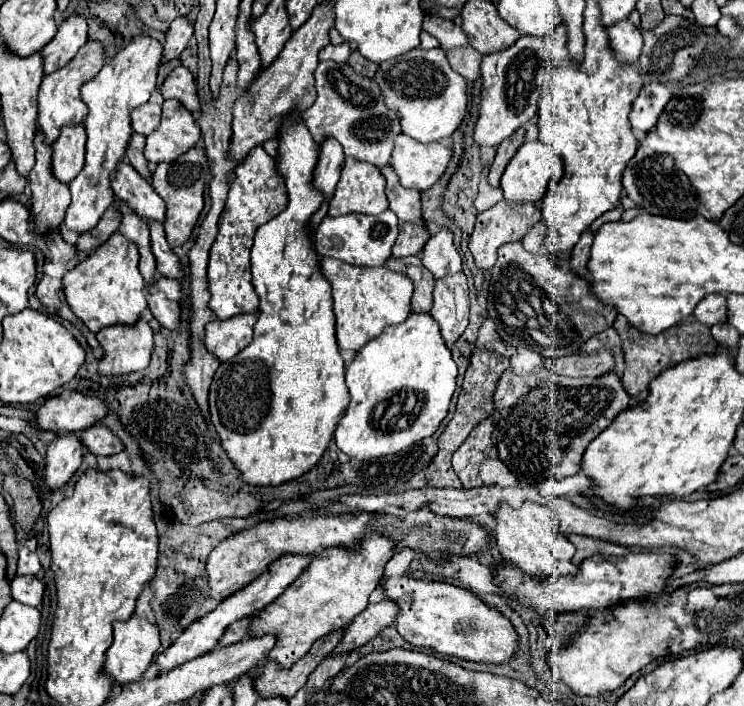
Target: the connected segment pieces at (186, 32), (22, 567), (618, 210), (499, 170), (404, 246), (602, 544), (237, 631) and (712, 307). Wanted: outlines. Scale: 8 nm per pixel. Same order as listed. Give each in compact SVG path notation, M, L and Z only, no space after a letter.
M189 15L177 17L171 25L169 31L165 33L165 51L163 51L163 61L179 57L179 53L189 45L189 39L193 37L193 21Z
M19 547L17 559L17 575L37 575L41 571L37 553L31 553L27 547Z
M619 204L615 209L609 210L601 215L601 217L597 218L590 226L596 227L595 229L597 230L604 223L618 221L621 219L623 211L623 206Z
M519 129L517 133L513 133L513 137L507 137L499 147L497 147L497 153L495 153L495 161L489 169L489 183L491 187L499 187L499 179L507 167L507 163L511 161L511 157L517 153L519 145L523 143L523 137L525 137L525 129Z
M399 223L399 237L393 245L393 257L409 257L419 255L423 251L423 245L429 239L429 229L423 225L411 225L411 223Z
M567 535L567 539L575 545L575 555L573 555L573 563L579 565L583 559L601 553L601 555L625 555L625 547L603 541L603 539L595 539L595 537L585 537L585 535Z
M245 617L245 619L235 621L233 625L229 625L229 629L225 629L225 635L223 635L223 639L219 641L219 645L221 645L221 647L233 645L233 643L241 641L243 637L247 637L247 633L249 633L249 623L251 623L251 619Z
M707 295L703 301L695 307L695 319L705 325L717 325L727 321L727 303L723 295Z

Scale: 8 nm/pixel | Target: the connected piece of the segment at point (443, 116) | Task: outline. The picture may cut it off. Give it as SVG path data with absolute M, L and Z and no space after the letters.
M441 47L437 49L411 49L405 55L393 57L379 65L373 81L385 97L385 105L397 111L401 121L401 133L421 143L445 141L459 127L467 113L467 83L455 73Z

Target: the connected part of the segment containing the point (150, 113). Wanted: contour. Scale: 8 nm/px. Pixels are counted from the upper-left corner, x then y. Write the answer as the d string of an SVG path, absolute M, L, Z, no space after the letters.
M145 103L131 113L131 127L141 135L149 135L157 129L161 121L161 105Z

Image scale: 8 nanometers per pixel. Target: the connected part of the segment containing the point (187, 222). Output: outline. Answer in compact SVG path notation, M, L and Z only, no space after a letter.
M189 149L177 161L159 163L157 169L153 171L151 185L167 205L163 227L165 227L165 235L171 247L179 247L189 239L197 223L197 217L203 209L203 191L207 185L207 177L209 177L209 163L207 163L205 151L197 151L197 149Z

